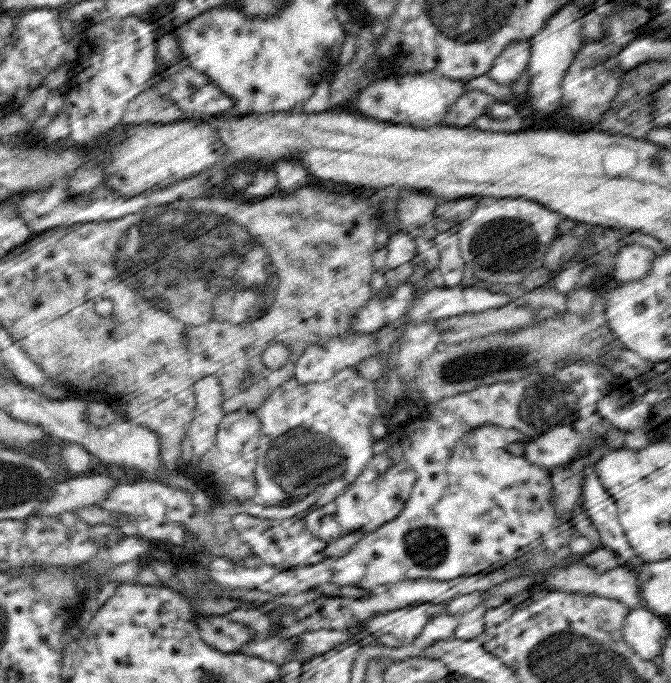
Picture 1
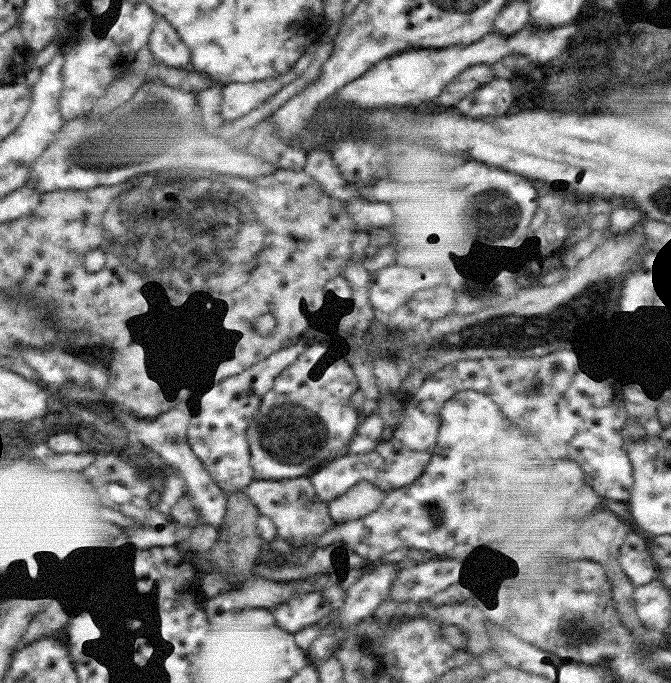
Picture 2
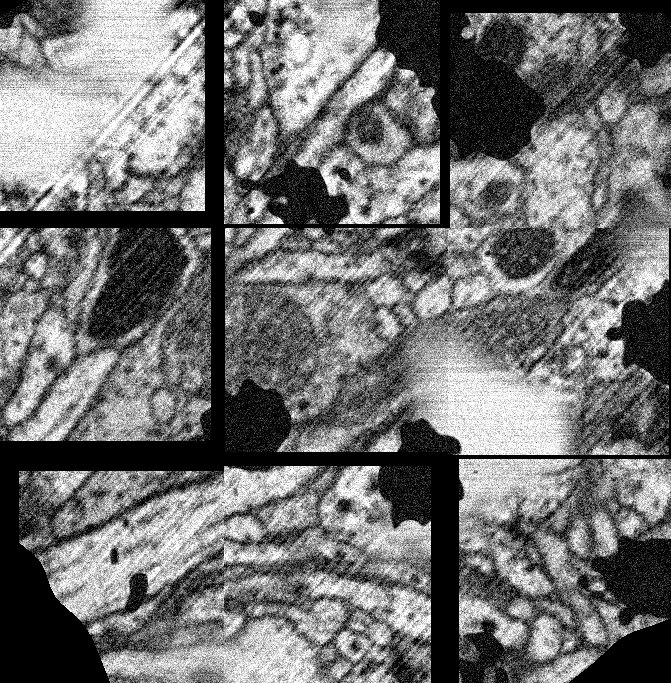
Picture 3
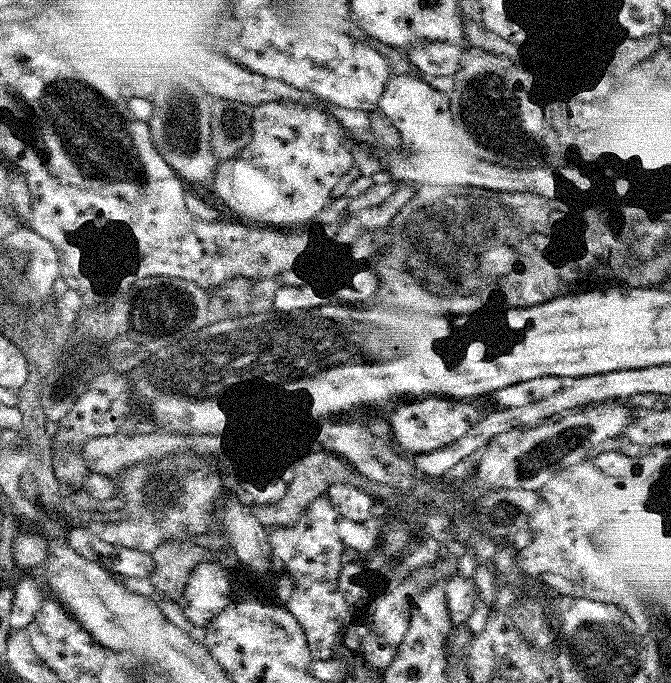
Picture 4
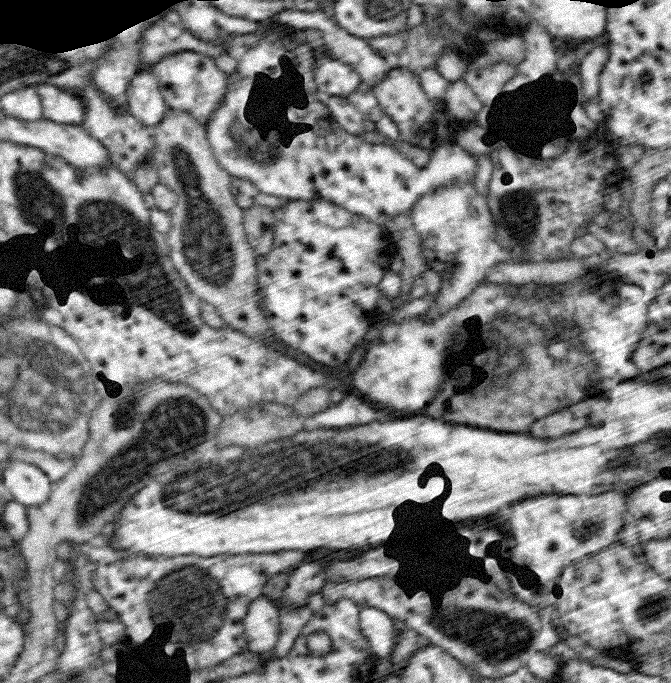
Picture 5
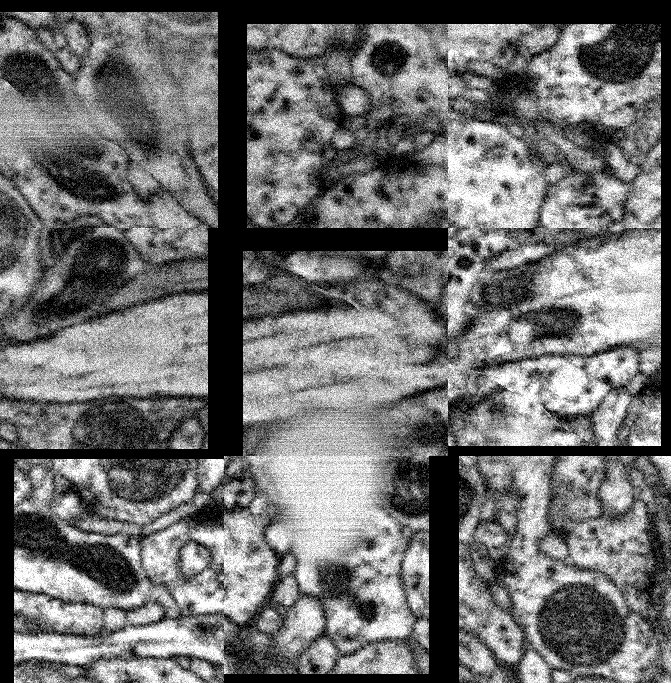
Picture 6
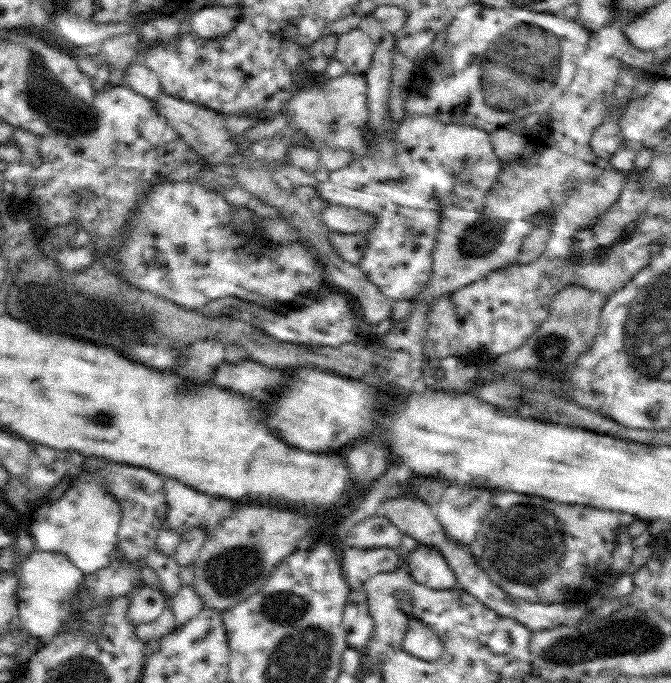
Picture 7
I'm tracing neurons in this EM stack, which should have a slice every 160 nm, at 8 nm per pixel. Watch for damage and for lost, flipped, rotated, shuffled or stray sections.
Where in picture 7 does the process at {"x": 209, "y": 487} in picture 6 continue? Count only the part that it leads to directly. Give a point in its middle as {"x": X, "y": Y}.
{"x": 459, "y": 512}

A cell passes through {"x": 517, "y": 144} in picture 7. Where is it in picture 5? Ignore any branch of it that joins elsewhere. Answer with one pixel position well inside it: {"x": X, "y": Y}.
{"x": 259, "y": 223}

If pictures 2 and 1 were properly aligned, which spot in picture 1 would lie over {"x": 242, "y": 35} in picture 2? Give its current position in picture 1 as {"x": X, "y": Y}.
{"x": 252, "y": 65}

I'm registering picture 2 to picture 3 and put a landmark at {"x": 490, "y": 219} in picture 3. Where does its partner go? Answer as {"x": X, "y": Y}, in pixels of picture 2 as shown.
{"x": 473, "y": 229}

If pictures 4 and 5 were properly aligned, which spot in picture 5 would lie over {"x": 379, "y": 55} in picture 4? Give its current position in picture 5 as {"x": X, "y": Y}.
{"x": 409, "y": 174}

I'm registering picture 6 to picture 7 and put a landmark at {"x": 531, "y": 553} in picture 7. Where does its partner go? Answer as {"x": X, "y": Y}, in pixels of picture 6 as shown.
{"x": 135, "y": 465}

